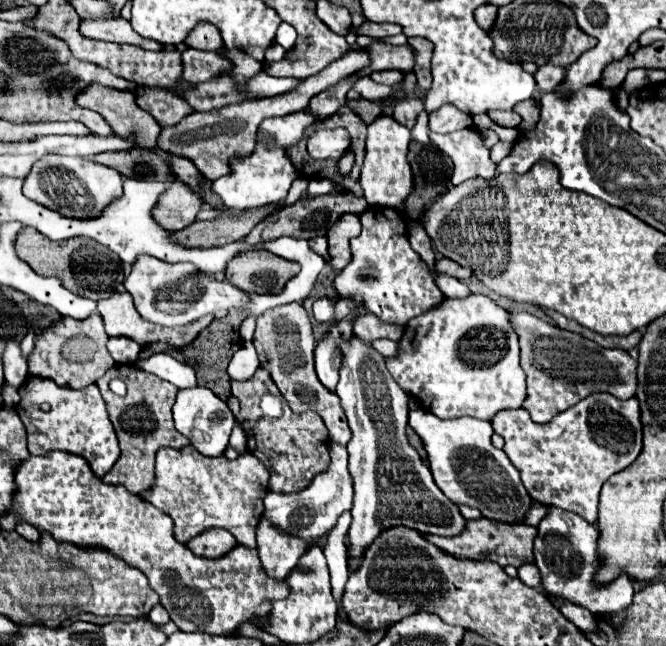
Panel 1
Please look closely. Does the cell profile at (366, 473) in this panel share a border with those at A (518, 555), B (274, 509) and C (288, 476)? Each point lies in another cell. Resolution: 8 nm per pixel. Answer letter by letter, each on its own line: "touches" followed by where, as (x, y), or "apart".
A: touches (447, 536)
B: touches (351, 476)
C: apart

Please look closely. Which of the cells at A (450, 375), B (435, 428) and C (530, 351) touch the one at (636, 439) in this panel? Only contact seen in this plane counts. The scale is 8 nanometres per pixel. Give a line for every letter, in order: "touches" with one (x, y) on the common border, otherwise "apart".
A: touches (504, 410)
B: touches (519, 475)
C: touches (574, 404)

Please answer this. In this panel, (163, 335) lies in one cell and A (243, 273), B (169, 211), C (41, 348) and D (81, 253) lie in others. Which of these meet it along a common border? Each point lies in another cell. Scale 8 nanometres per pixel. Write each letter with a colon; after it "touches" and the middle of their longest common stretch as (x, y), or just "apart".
A: apart
B: apart
C: touches (103, 324)
D: touches (109, 295)

